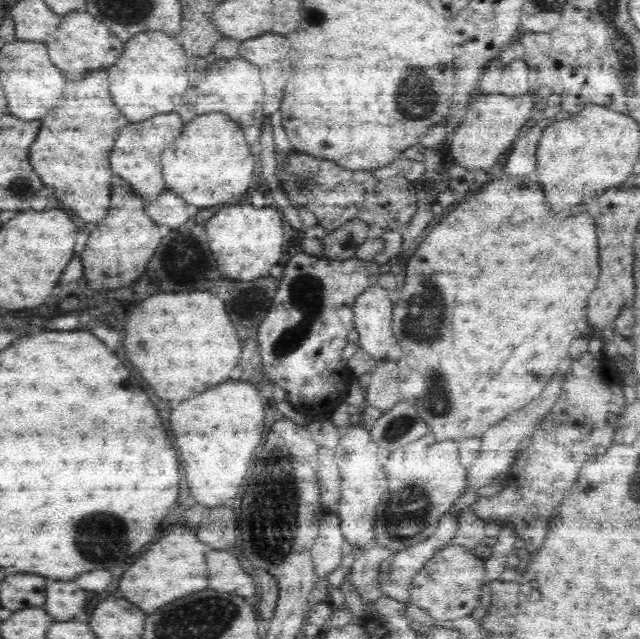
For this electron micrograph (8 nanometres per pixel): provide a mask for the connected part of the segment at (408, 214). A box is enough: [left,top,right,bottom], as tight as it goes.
[278,150,418,233]

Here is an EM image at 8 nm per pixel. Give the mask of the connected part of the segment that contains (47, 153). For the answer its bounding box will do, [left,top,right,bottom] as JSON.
[30,70,128,222]

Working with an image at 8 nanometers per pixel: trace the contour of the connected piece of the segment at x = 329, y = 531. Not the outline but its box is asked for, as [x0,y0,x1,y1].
[312,512,346,581]

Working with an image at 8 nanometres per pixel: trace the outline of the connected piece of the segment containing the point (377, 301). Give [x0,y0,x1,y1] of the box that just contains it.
[353,284,398,361]

